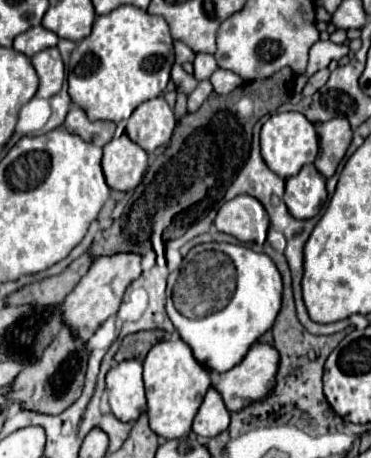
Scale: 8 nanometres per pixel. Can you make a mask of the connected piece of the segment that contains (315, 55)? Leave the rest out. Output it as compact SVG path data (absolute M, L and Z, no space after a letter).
M317 40L311 50L309 50L309 66L307 66L307 76L315 74L321 68L327 68L331 60L341 60L343 56L347 56L349 48L347 46L339 46L333 44L329 40Z

